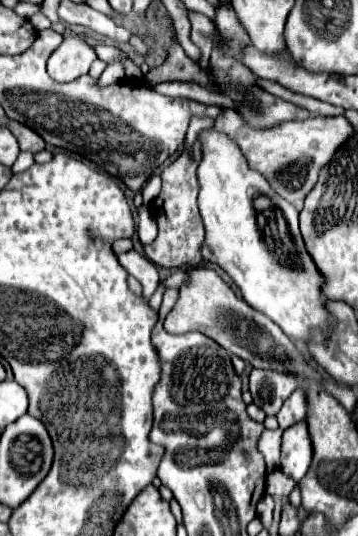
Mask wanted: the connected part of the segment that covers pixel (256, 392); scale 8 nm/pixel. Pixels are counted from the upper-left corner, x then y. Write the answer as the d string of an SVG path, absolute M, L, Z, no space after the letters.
M253 369L249 375L249 387L253 403L263 409L265 415L277 415L283 401L297 389L297 381L281 373Z

